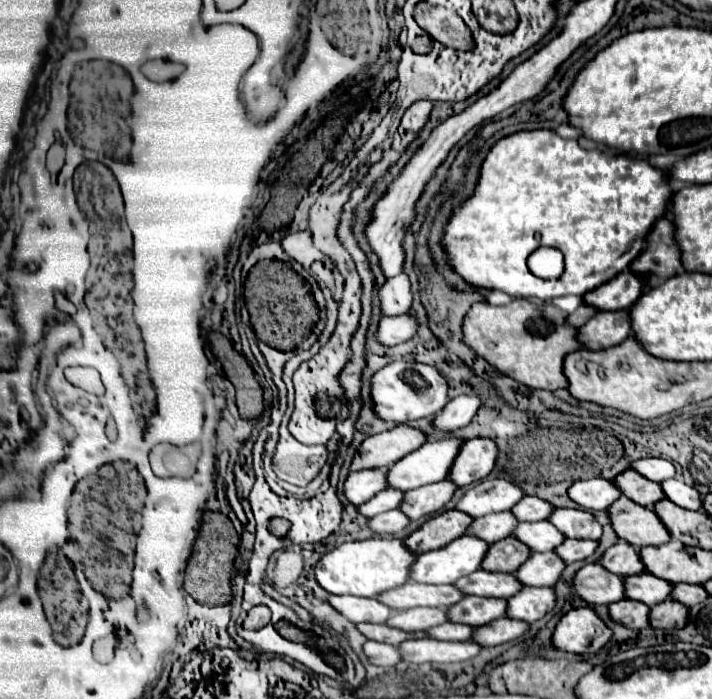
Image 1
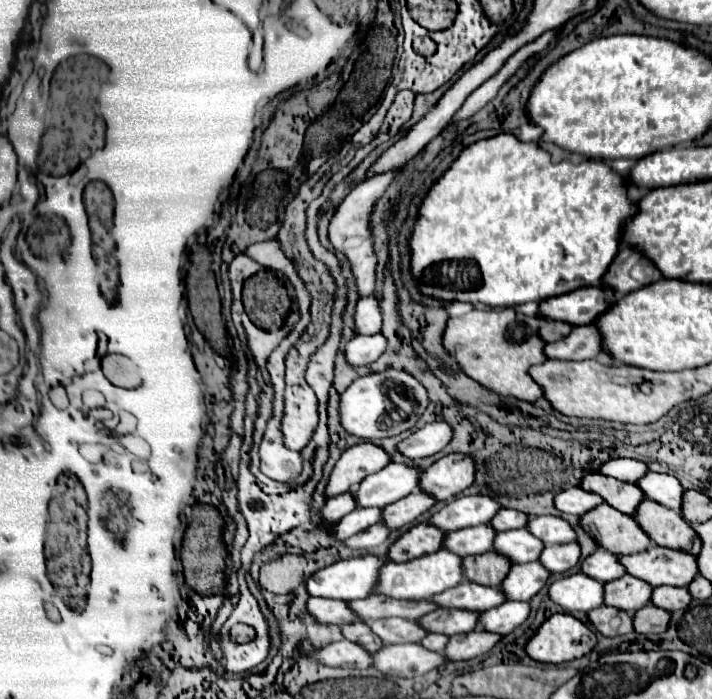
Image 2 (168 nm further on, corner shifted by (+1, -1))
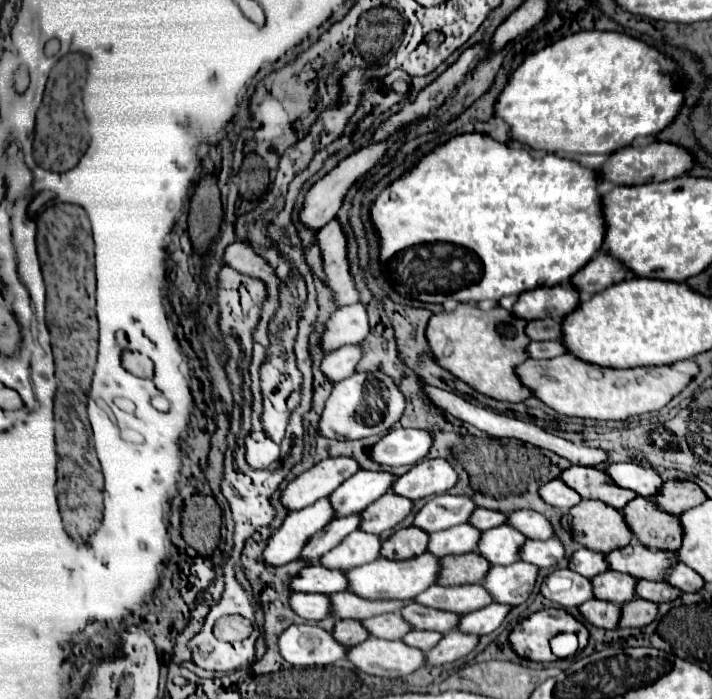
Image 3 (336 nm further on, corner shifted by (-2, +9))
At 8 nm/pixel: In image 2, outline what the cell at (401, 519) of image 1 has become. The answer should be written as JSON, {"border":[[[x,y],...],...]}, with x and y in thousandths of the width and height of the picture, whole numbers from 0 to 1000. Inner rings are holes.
{"border":[[[527,750],[521,755],[493,767],[490,773],[485,773],[485,781],[493,784],[493,787],[518,787],[518,784],[538,778],[544,770],[546,770],[546,758],[535,750]]]}

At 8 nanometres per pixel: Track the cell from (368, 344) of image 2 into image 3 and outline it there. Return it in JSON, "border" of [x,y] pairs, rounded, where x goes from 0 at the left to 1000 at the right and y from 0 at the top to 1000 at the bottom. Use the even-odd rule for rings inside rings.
{"border":[[[506,489],[503,492],[486,492],[486,495],[458,506],[449,526],[452,526],[455,538],[472,549],[475,544],[483,544],[486,538],[497,535],[506,512],[508,512],[508,492]]]}

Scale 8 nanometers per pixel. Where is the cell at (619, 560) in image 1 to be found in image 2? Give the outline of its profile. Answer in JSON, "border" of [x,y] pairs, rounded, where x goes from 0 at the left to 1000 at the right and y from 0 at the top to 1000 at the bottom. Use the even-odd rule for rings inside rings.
{"border":[[[838,784],[830,795],[819,801],[816,818],[827,821],[830,827],[838,827],[838,833],[855,833],[855,830],[872,827],[878,821],[878,813],[869,807],[867,795]]]}

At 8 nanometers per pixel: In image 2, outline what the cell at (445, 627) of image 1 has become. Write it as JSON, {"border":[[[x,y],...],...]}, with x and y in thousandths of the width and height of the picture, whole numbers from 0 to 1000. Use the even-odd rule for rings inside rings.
{"border":[[[600,907],[594,916],[591,916],[591,924],[597,924],[600,930],[608,930],[608,933],[622,933],[625,924],[628,924],[628,910],[622,907]]]}

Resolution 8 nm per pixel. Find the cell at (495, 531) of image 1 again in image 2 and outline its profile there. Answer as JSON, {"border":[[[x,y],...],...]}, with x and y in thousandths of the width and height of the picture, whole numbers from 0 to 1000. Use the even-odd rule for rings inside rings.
{"border":[[[681,750],[681,753],[662,753],[662,755],[647,755],[639,761],[625,764],[625,778],[622,784],[636,787],[636,793],[653,798],[659,793],[678,793],[692,784],[692,770],[695,758]]]}

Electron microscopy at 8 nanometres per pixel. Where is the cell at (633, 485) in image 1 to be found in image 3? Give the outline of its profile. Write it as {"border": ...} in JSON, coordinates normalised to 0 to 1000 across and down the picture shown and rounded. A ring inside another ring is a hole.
{"border":[[[801,667],[787,681],[801,698],[815,704],[817,712],[834,712],[846,715],[854,724],[874,730],[893,707],[888,701],[876,701],[865,695],[860,687],[854,687],[854,675],[840,670],[823,670],[823,667]]]}

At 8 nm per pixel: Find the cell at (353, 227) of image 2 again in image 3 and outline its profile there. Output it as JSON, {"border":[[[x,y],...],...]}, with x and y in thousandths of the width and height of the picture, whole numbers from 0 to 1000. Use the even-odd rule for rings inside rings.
{"border":[[[475,312],[463,315],[455,326],[449,326],[447,346],[455,369],[455,386],[463,401],[463,415],[469,418],[475,438],[500,435],[506,429],[506,418],[492,392],[486,335]]]}

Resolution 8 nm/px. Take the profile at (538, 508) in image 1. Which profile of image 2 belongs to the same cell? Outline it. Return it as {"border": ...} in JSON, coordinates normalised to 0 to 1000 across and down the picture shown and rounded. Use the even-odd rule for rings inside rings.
{"border":[[[704,727],[695,738],[692,738],[692,758],[698,761],[709,761],[709,758],[721,758],[721,755],[735,755],[740,750],[740,735],[726,732],[726,730],[712,730]]]}

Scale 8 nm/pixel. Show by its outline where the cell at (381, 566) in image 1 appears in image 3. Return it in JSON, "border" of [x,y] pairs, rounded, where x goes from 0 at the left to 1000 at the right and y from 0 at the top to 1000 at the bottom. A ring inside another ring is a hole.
{"border":[[[438,807],[410,827],[407,841],[413,847],[452,847],[463,853],[463,850],[486,844],[489,827],[486,827],[486,815],[455,813],[452,807]]]}

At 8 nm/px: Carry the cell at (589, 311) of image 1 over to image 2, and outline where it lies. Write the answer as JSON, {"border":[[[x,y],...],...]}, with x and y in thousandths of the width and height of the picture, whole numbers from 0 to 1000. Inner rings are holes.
{"border":[[[765,458],[760,464],[760,486],[765,492],[771,489],[782,489],[788,484],[794,484],[794,478],[802,475],[802,464],[794,464],[794,461],[774,461],[774,458]]]}

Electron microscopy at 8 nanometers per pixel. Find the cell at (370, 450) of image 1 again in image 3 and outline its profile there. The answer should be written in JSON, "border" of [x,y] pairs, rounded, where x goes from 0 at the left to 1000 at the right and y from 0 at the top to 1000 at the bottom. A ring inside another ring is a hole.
{"border":[[[458,655],[447,661],[438,672],[421,678],[396,704],[396,718],[407,730],[419,730],[441,721],[449,712],[463,710],[483,687],[489,687],[506,664],[497,655]]]}

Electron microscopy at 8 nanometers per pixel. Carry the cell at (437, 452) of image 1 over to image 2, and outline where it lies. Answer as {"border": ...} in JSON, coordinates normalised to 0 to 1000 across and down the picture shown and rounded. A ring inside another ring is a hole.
{"border":[[[546,664],[504,692],[499,718],[504,727],[541,727],[586,701],[588,681],[591,675],[572,664]]]}

